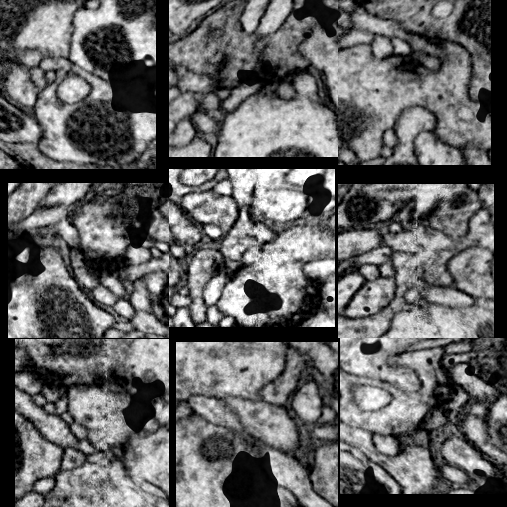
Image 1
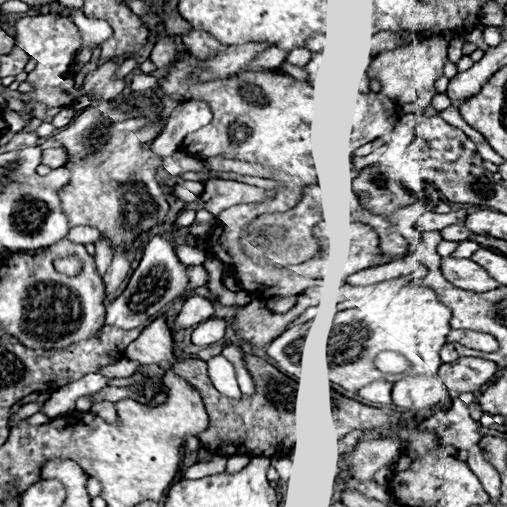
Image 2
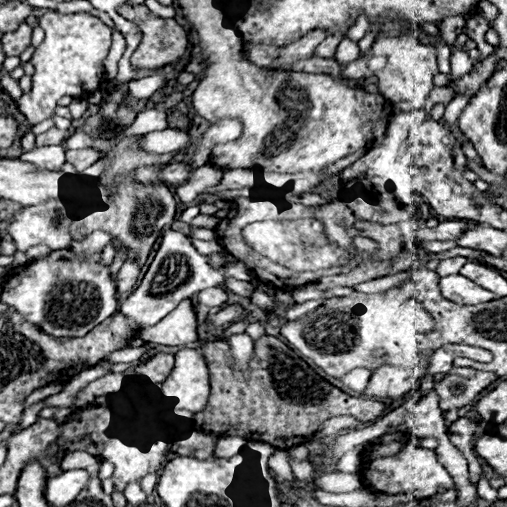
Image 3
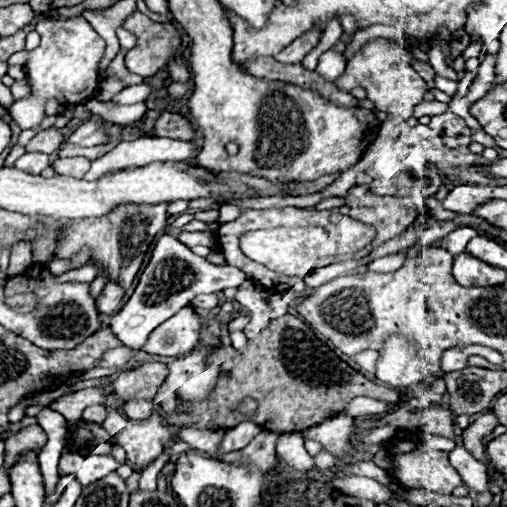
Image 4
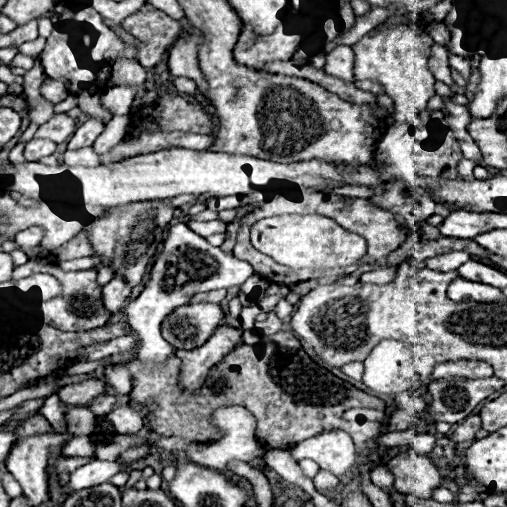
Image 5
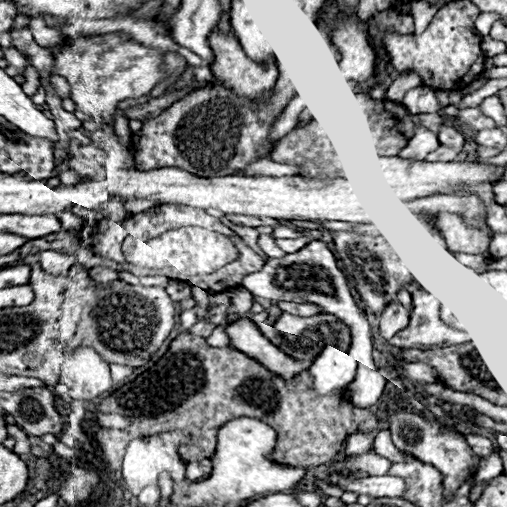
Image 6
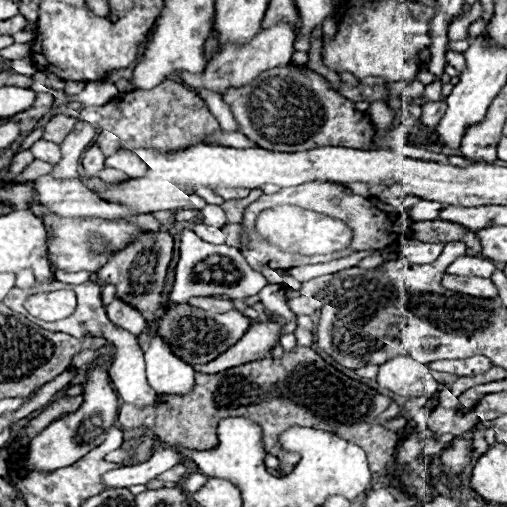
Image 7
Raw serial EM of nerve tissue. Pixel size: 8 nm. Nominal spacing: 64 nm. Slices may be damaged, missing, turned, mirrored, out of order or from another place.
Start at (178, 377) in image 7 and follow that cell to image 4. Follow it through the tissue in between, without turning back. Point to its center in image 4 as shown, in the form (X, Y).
(175, 277)

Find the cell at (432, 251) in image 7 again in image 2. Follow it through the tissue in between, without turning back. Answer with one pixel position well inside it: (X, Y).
(468, 248)

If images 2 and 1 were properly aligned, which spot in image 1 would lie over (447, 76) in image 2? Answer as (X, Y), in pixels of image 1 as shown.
(72, 422)

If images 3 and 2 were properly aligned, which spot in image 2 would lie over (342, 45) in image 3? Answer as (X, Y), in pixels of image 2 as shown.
(294, 53)

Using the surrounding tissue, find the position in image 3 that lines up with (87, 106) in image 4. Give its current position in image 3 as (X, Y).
(97, 99)

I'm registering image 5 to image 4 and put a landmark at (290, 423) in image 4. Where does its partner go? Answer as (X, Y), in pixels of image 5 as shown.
(282, 438)

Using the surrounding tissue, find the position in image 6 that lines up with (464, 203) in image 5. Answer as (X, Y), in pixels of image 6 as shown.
(44, 205)

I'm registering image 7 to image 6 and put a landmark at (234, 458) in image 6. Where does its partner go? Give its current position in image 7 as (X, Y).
(250, 452)

